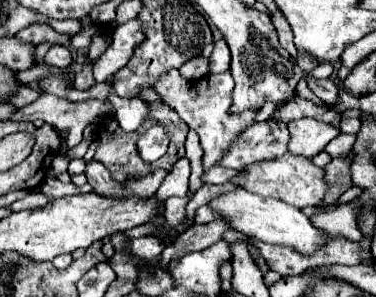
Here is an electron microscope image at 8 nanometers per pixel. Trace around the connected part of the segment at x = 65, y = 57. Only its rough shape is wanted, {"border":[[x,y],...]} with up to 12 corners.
{"border":[[53,45],[43,63],[57,69],[71,65],[71,53],[63,45]]}

